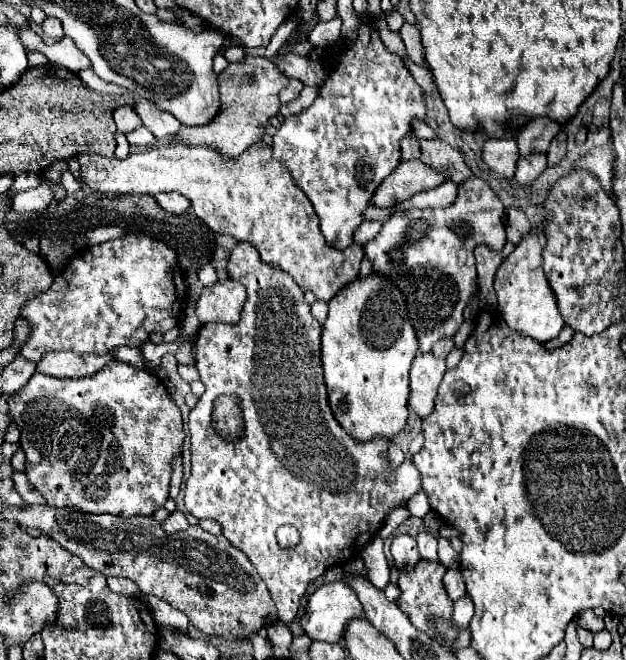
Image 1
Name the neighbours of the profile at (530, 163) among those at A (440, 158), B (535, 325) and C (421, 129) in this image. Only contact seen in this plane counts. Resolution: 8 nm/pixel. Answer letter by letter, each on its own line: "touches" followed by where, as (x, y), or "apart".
A: apart
B: apart
C: apart

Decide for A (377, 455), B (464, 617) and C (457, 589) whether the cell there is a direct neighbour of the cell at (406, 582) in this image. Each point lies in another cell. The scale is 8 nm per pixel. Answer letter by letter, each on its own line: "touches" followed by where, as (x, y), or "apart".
A: apart
B: touches (453, 617)
C: touches (445, 587)

